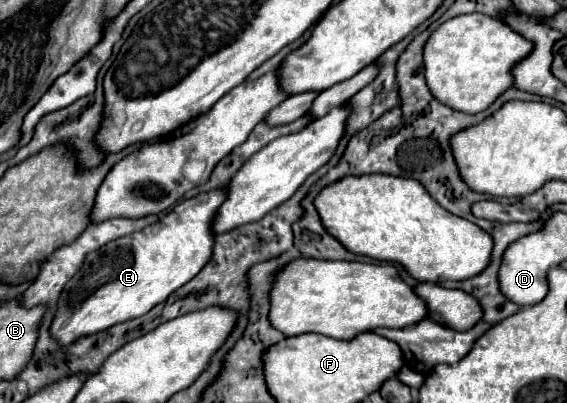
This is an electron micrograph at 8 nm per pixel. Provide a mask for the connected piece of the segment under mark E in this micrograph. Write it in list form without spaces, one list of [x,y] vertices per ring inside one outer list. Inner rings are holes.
[[[225,186],[211,190],[211,192],[203,192],[191,200],[183,200],[169,214],[165,214],[159,222],[143,228],[141,232],[111,240],[105,246],[101,246],[99,250],[89,252],[85,256],[83,266],[65,284],[65,288],[57,300],[57,310],[55,310],[51,328],[49,328],[53,340],[61,346],[63,344],[71,346],[75,340],[79,340],[83,336],[91,336],[91,334],[103,332],[115,324],[139,318],[139,316],[147,314],[153,306],[165,302],[177,288],[181,288],[183,284],[193,280],[199,274],[199,270],[207,264],[207,260],[211,258],[211,250],[213,250],[213,242],[215,242],[213,232],[211,232],[211,222],[213,222],[213,216],[217,212],[217,208],[221,206],[223,198],[225,198]]]

